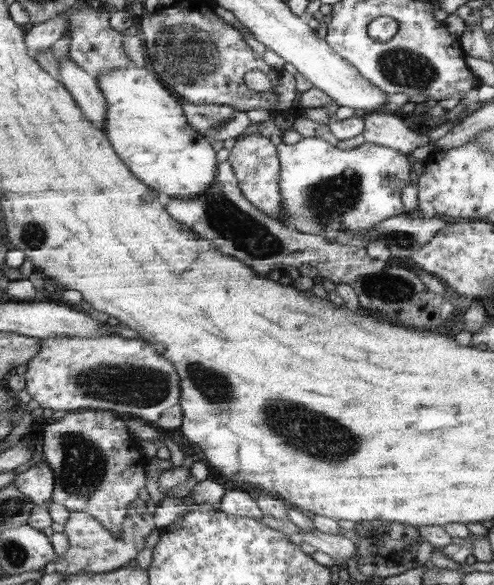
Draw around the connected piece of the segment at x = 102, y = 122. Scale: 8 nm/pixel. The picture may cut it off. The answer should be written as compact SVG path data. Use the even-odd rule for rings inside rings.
M69 54L59 60L64 86L72 93L79 108L96 127L106 130L107 103L98 80L72 60Z

